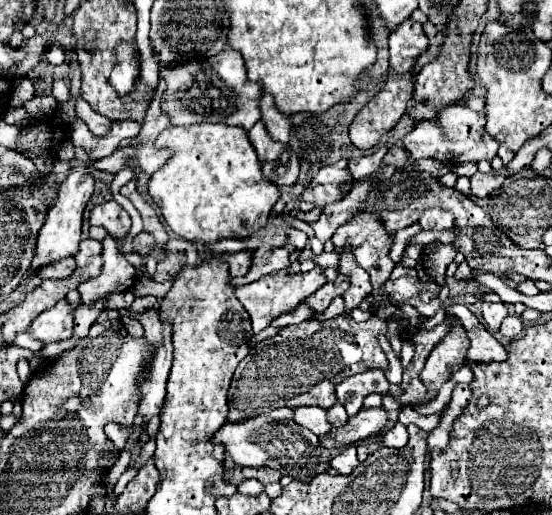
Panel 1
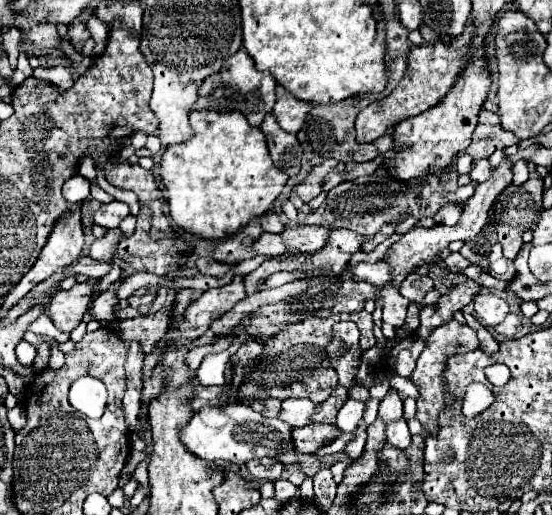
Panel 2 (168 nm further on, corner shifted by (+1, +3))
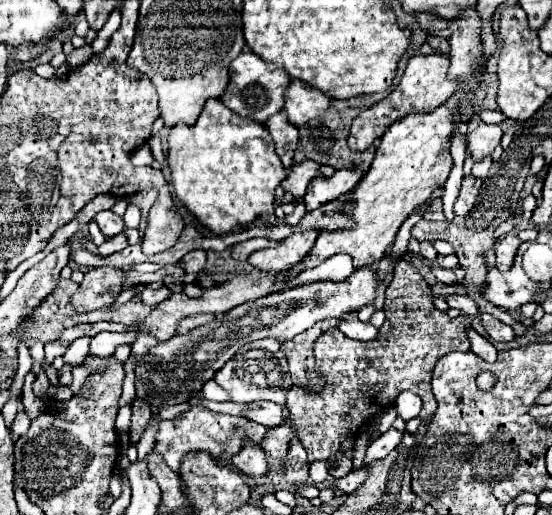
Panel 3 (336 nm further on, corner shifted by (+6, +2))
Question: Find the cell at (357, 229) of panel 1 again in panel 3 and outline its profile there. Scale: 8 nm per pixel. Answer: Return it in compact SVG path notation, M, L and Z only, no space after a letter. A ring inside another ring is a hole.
M314 231L292 233L276 247L254 251L248 257L248 263L262 271L280 271L280 267L292 267L292 263L304 259L304 253L312 249L312 243L314 243Z

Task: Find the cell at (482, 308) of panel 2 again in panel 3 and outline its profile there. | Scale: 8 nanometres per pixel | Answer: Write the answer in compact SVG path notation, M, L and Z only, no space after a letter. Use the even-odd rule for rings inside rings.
M448 295L446 297L446 303L448 303L448 307L458 309L458 311L462 311L468 317L474 317L478 313L476 303L470 297L466 297L466 295Z

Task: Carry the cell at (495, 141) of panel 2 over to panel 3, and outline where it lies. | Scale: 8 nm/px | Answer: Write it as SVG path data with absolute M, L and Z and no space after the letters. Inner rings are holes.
M476 115L468 123L466 139L468 139L468 153L472 155L474 161L480 161L486 155L490 155L494 151L494 147L500 143L502 129L498 125L488 125L488 123L480 121L480 117Z

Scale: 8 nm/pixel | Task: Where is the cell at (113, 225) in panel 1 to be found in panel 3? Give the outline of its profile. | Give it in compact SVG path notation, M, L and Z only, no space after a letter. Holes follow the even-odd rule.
M100 211L100 213L94 217L94 221L98 223L98 227L100 227L100 231L104 233L106 239L122 233L122 229L124 229L122 217L118 217L114 211Z

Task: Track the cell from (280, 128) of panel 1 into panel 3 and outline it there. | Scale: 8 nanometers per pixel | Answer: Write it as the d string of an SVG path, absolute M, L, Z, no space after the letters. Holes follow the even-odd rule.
M292 81L286 91L284 111L288 113L290 123L294 123L296 127L302 127L310 119L322 115L328 109L330 101L332 99L320 89L310 87L308 83L302 83L302 81Z

